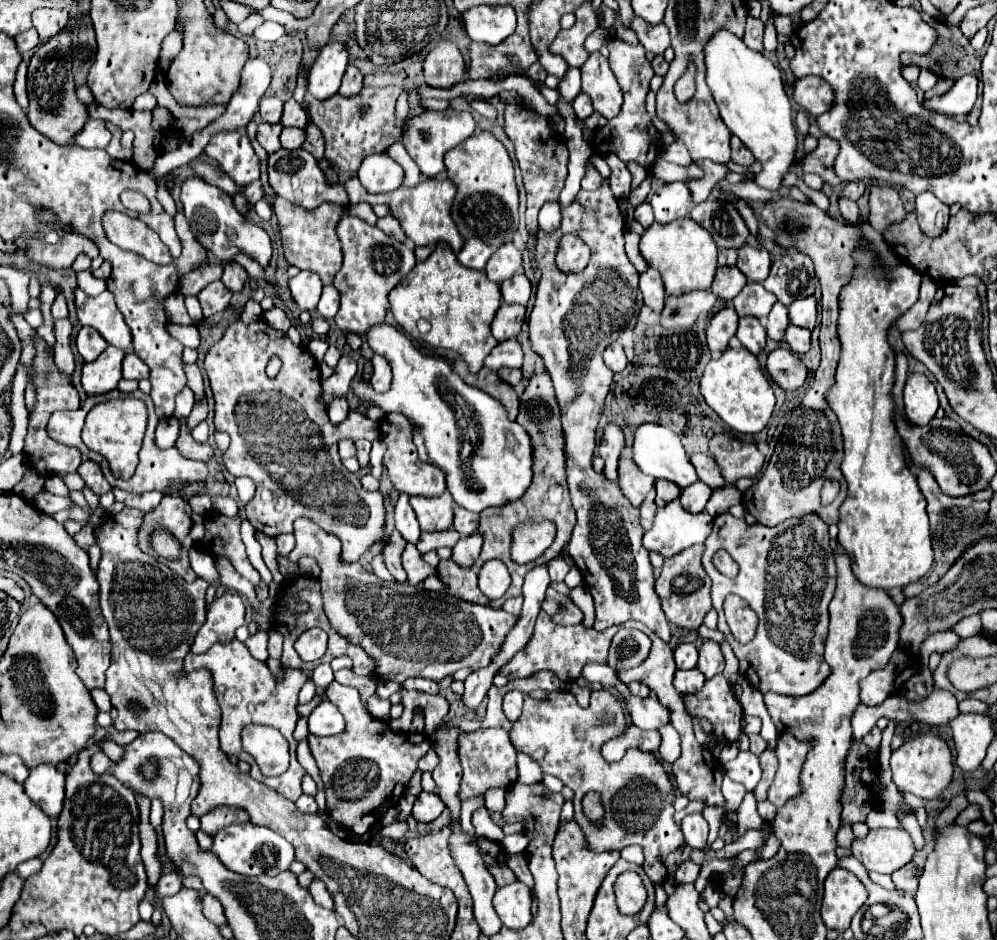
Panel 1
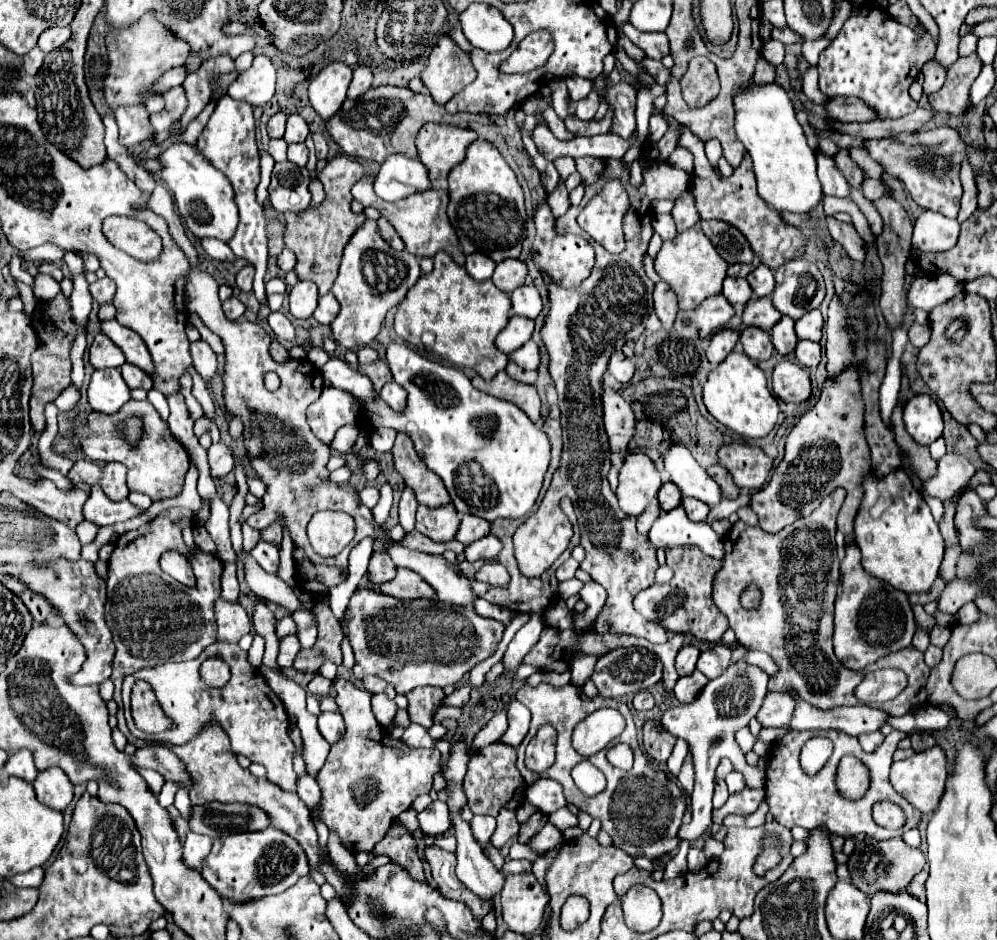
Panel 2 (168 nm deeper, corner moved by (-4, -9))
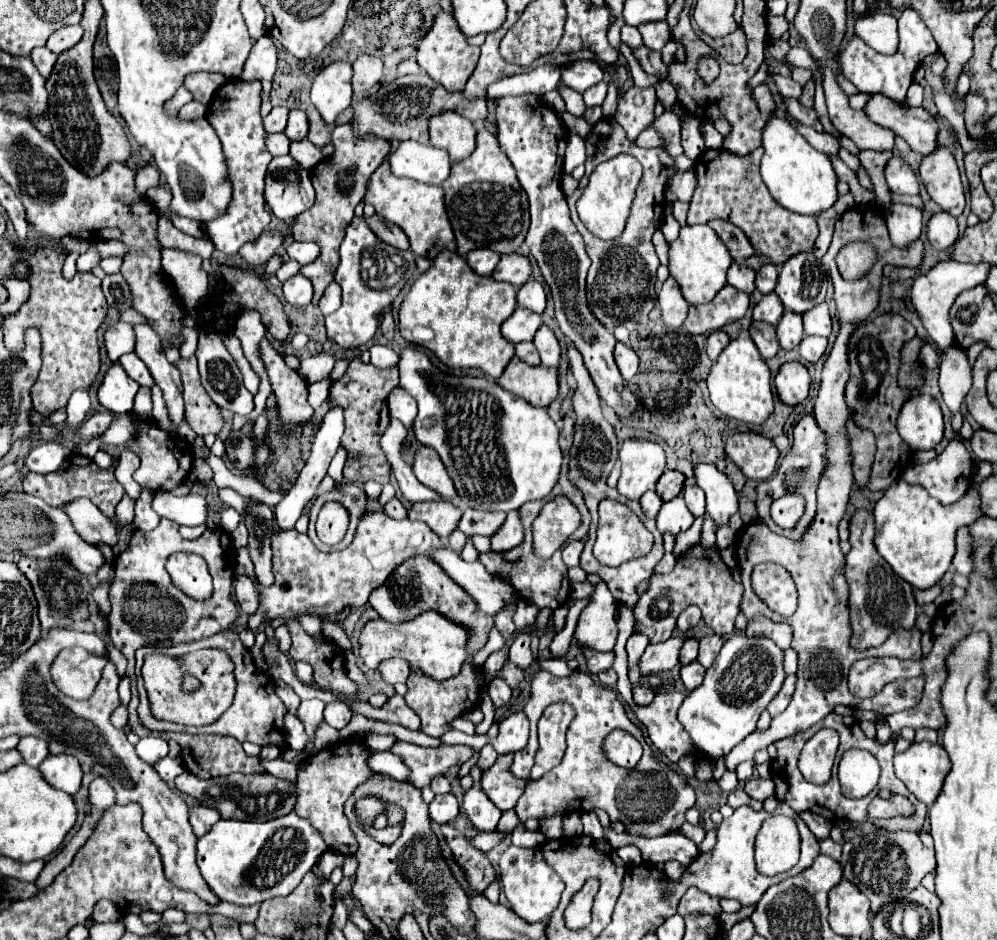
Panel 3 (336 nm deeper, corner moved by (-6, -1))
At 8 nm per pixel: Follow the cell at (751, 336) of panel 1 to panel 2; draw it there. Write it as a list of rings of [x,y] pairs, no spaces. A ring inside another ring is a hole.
[[[743,328],[741,342],[745,346],[745,354],[755,362],[769,360],[773,356],[771,336],[769,336],[769,332],[765,332],[761,328]]]

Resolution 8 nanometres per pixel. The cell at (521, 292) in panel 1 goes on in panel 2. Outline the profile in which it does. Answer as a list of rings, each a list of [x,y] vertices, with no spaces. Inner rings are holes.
[[[535,286],[517,288],[511,294],[511,302],[513,302],[513,312],[527,316],[527,318],[537,318],[539,312],[543,310],[543,302],[541,302],[541,296]]]

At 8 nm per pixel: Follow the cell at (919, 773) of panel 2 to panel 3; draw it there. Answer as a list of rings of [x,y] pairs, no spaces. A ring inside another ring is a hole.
[[[915,742],[909,750],[895,754],[897,778],[927,806],[937,800],[949,770],[951,762],[941,744]]]

